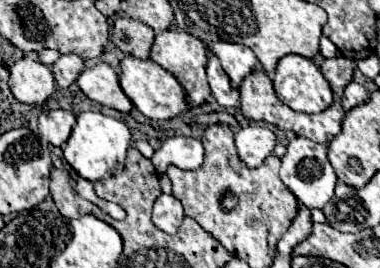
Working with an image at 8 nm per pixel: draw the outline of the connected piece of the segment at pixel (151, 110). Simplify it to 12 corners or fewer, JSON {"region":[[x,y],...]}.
{"region":[[127,55],[119,83],[149,119],[187,111],[183,85],[151,59]]}

